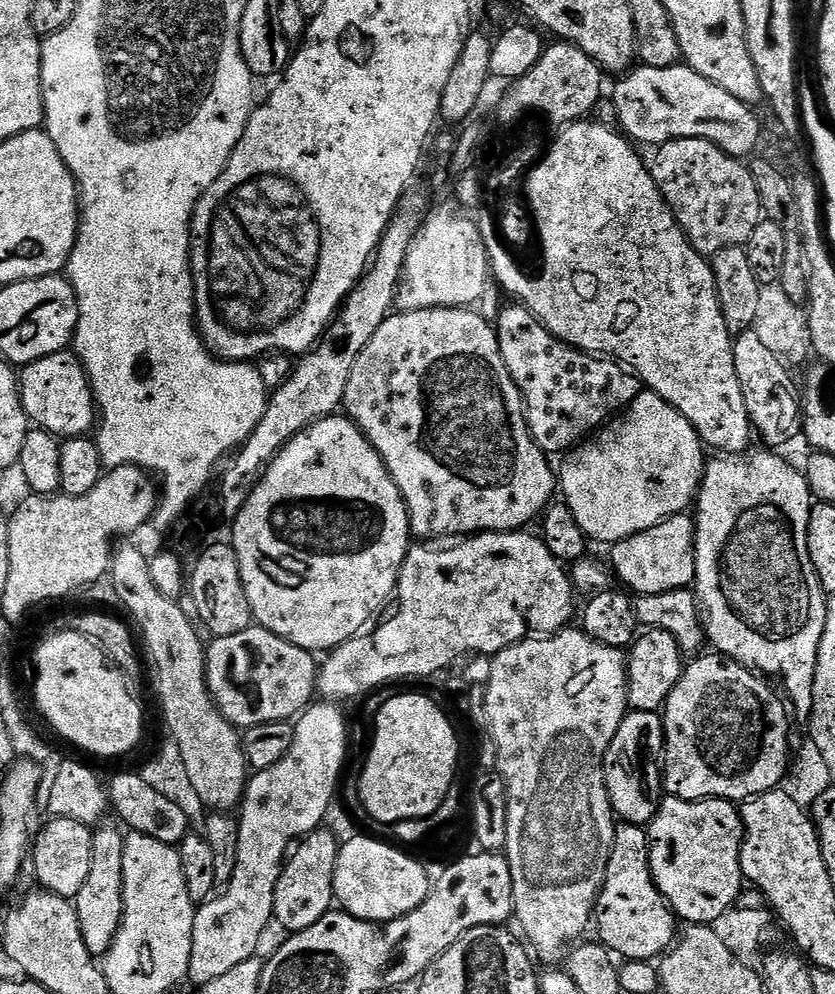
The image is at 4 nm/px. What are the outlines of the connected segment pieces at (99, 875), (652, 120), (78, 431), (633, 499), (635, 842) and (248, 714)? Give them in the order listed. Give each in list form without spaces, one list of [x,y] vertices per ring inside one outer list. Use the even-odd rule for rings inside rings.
[[[112,824],[95,829],[92,837],[92,869],[90,878],[74,898],[74,907],[86,946],[93,954],[104,954],[116,942],[124,923],[124,846],[125,833],[120,833]],[[101,952],[101,953],[100,953]]]
[[[680,62],[668,68],[636,66],[617,80],[620,81],[612,96],[616,103],[616,116],[620,119],[619,127],[633,141],[641,140],[644,144],[659,146],[668,140],[698,138],[717,144],[730,156],[740,158],[745,155],[746,148],[741,140],[743,133],[734,132],[733,125],[738,121],[738,116],[733,96],[722,90],[722,86],[702,78],[702,74],[693,68]]]
[[[65,350],[36,360],[19,373],[18,379],[20,400],[24,403],[24,412],[29,421],[57,438],[80,438],[93,431],[98,420],[98,405],[92,382],[75,351]]]
[[[641,390],[623,415],[563,457],[558,488],[585,536],[625,540],[693,507],[704,482],[704,451],[699,432],[675,406],[657,392]]]
[[[621,823],[617,827],[612,857],[608,863],[608,879],[600,892],[601,901],[620,900],[620,905],[610,909],[604,916],[604,925],[600,928],[604,935],[603,943],[609,949],[628,956],[624,958],[632,962],[652,962],[663,957],[673,947],[678,936],[678,917],[664,899],[657,881],[656,884],[652,881],[652,864],[648,861],[648,836],[644,832],[647,831],[639,824]]]
[[[259,626],[233,636],[218,636],[211,642],[213,644],[209,643],[206,648],[206,671],[213,697],[237,692],[249,704],[245,712],[236,712],[240,708],[236,700],[228,704],[227,711],[237,729],[247,730],[257,724],[279,720],[291,721],[313,703],[312,695],[315,697],[318,692],[318,660],[313,653],[294,646],[277,632]]]

